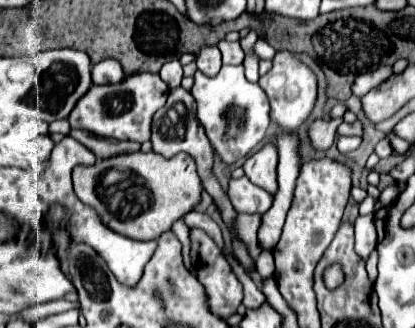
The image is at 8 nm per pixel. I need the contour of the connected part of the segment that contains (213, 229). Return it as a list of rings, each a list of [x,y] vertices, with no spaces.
[[[193,211],[193,213],[187,213],[187,215],[183,217],[183,221],[185,221],[185,225],[187,225],[189,229],[201,229],[201,231],[205,231],[219,247],[223,247],[221,229],[219,229],[219,225],[217,225],[207,213]]]

